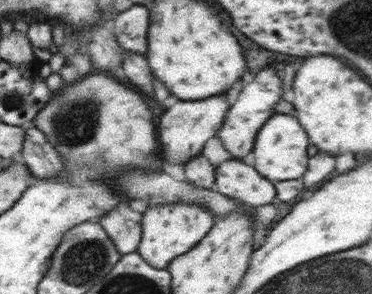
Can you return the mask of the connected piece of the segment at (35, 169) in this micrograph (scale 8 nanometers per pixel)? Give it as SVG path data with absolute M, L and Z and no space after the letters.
M33 122L22 124L20 127L24 132L23 160L35 180L61 176L64 163L55 147L49 144L45 135L34 126Z

